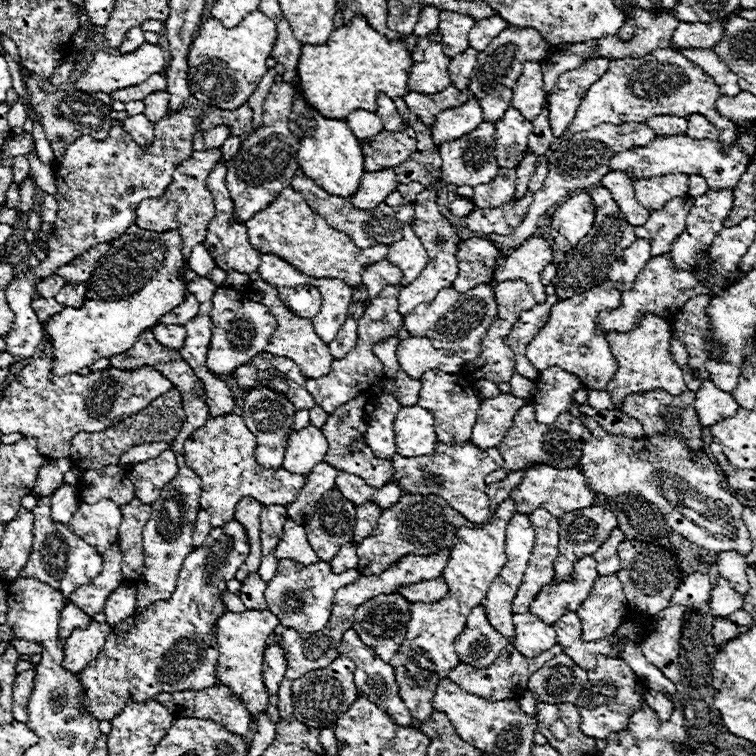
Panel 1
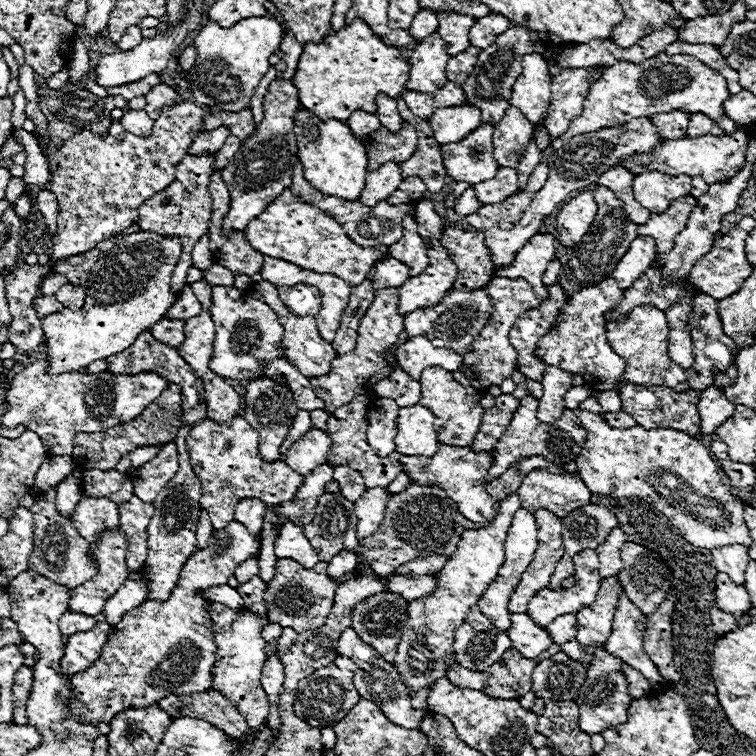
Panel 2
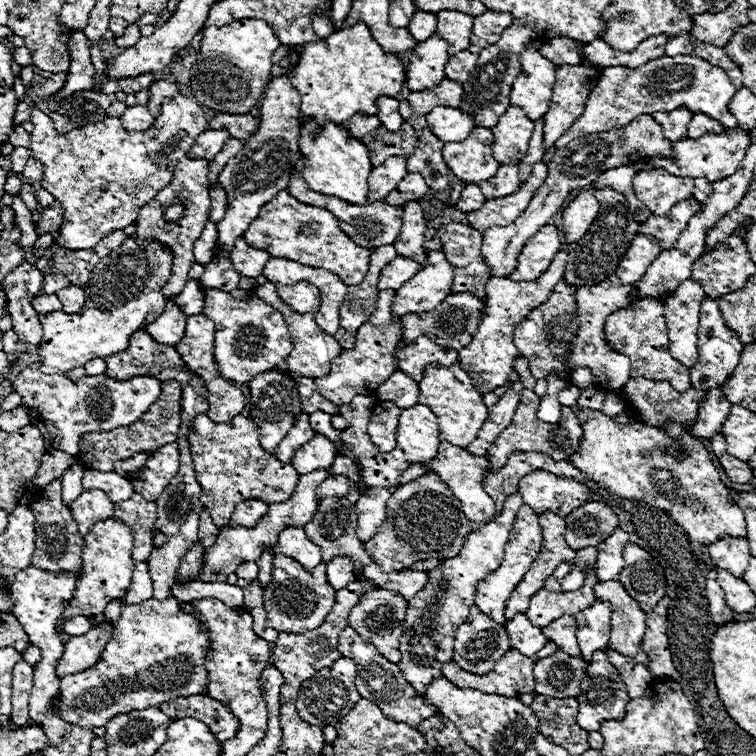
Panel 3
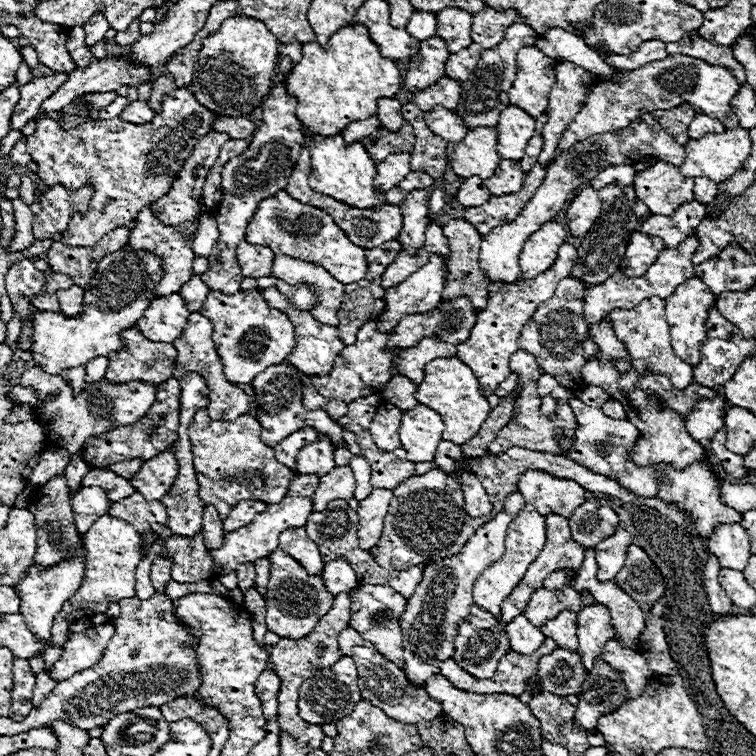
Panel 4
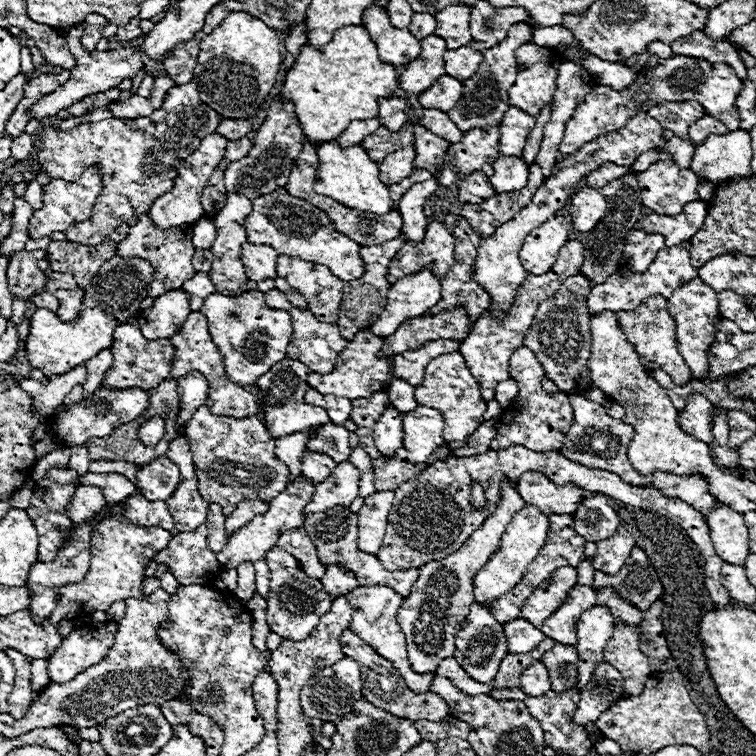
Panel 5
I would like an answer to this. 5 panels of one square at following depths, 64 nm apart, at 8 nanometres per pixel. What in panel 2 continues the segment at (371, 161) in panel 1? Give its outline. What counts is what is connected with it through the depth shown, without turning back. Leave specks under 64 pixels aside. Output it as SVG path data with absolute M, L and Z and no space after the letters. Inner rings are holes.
M402 124L400 132L390 132L384 126L378 128L378 132L372 132L370 136L362 138L362 144L368 150L370 170L380 168L388 160L404 162L408 160L416 150L416 130L410 124Z

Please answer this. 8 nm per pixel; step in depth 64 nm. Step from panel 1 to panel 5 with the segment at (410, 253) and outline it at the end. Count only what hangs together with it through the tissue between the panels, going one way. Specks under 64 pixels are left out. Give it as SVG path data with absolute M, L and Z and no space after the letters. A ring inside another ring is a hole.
M430 178L426 182L414 184L400 200L398 200L398 212L404 220L402 232L406 234L406 240L422 240L422 234L426 232L426 214L424 214L424 202L438 190L436 178Z

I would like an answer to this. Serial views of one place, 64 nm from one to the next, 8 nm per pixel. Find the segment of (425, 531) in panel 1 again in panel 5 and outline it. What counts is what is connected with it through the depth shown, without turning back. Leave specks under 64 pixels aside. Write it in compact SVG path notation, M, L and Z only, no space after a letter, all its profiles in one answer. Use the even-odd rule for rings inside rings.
M510 446L506 450L488 450L478 456L470 458L456 458L450 456L446 462L436 460L430 464L418 480L410 480L402 484L402 488L396 490L396 500L394 508L390 510L388 516L388 528L384 536L384 544L380 548L378 560L388 568L388 570L400 570L400 568L422 568L430 560L442 560L450 554L454 554L462 542L468 540L468 536L484 522L488 512L492 512L500 500L500 484L504 476L508 476L512 482L518 480L522 472L542 472L546 478L554 480L554 484L576 484L582 490L588 492L602 492L604 496L610 496L614 500L620 500L630 506L642 506L642 508L654 508L656 512L662 512L664 516L670 516L674 522L678 522L690 538L698 544L706 564L704 564L704 584L708 588L708 594L716 606L726 606L730 602L728 590L722 584L720 568L724 564L724 558L716 554L712 538L710 538L710 528L706 524L706 518L686 504L680 498L670 498L660 494L656 486L632 486L620 480L620 476L614 476L612 472L606 470L592 470L582 464L576 464L562 456L560 452L534 452L524 446ZM472 482L478 482L482 490L486 492L486 502L488 506L484 510L474 510L470 504L470 486Z

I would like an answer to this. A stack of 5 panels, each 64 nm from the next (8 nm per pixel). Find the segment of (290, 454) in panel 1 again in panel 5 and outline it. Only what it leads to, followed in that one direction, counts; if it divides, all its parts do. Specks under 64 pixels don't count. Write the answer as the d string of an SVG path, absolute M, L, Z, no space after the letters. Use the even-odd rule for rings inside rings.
M304 452L302 458L302 474L312 482L312 484L320 484L324 482L336 468L336 462L326 456L326 454L314 454L314 452Z

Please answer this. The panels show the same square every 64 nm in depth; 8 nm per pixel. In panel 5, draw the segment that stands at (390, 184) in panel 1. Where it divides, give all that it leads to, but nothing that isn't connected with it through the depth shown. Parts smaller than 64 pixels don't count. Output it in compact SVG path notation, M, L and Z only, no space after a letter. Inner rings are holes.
M406 146L380 160L378 166L382 172L382 180L386 180L386 184L394 184L394 180L402 180L402 176L410 176L410 172L414 172L414 158L416 158L414 146Z

